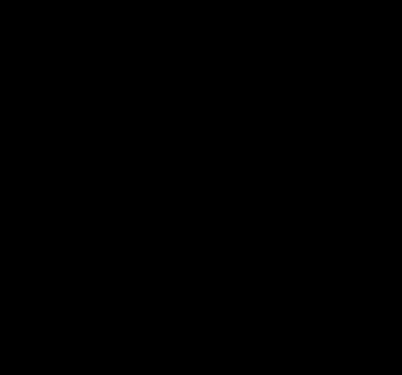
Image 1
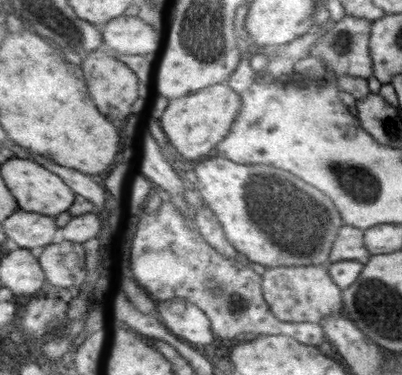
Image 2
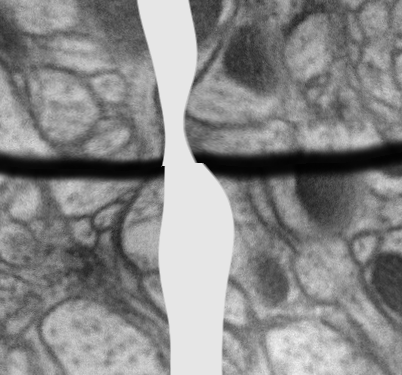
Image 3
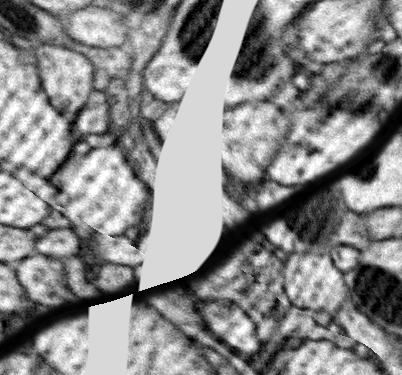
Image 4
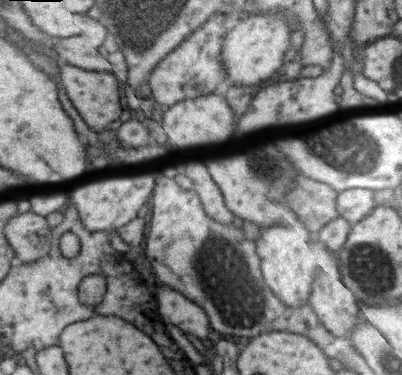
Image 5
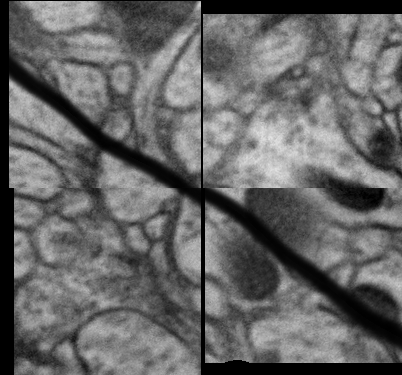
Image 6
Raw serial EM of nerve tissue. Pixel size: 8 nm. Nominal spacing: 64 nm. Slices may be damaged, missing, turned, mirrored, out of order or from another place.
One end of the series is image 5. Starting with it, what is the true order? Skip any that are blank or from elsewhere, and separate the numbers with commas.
5, 6, 3, 2, 4

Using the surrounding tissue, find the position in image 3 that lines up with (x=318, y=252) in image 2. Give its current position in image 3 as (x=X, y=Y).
(x=345, y=226)

